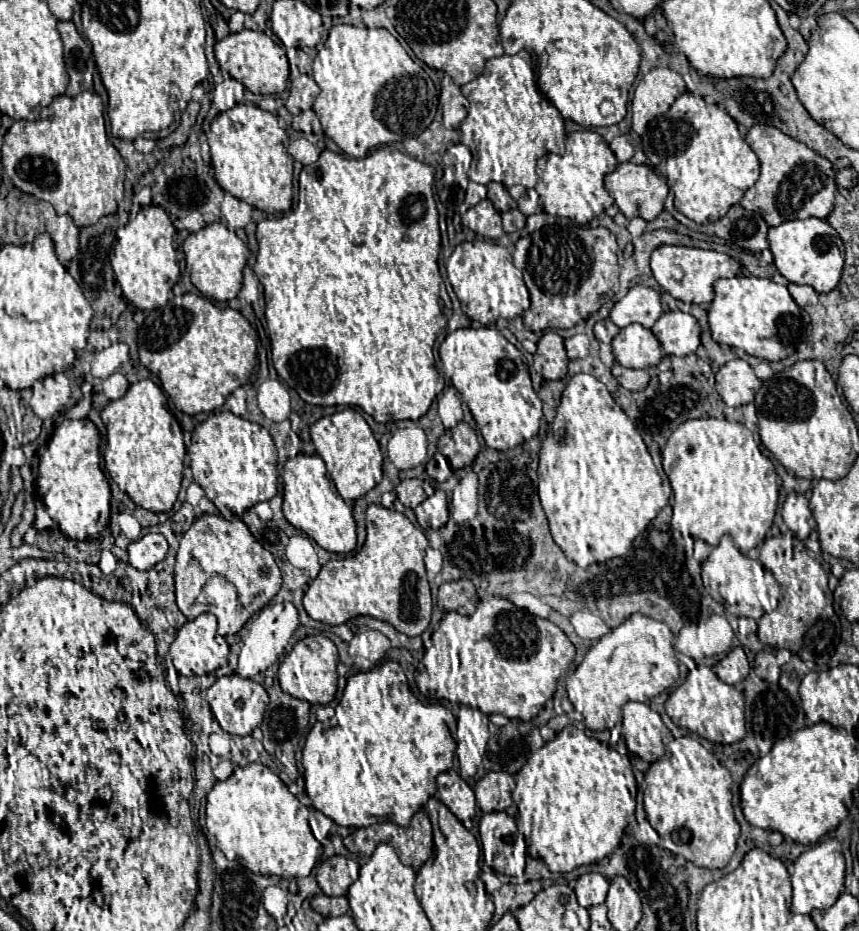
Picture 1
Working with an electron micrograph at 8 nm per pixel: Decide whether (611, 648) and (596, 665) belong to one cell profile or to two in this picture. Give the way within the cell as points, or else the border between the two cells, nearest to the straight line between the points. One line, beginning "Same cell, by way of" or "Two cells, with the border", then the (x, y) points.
Same cell, by way of (600, 655)

